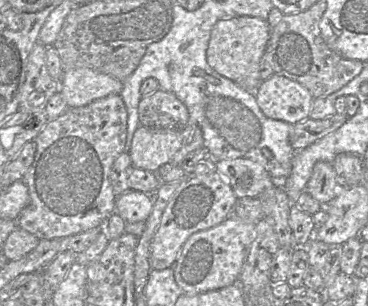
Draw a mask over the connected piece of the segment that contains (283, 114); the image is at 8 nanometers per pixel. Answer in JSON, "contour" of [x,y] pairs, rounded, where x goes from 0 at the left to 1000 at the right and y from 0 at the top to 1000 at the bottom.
{"contour":[[[753,242],[707,268],[693,294],[693,314],[704,353],[723,382],[791,408],[840,386],[853,327],[832,284]]]}

